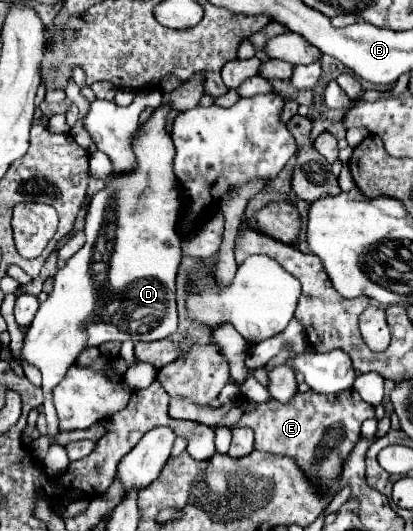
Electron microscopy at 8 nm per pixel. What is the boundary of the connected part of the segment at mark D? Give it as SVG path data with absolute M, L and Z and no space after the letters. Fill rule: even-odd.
M160 104L160 106L152 112L152 116L150 116L144 124L138 126L138 130L136 130L136 134L134 134L134 138L132 138L132 150L134 150L134 156L136 156L136 168L130 170L130 172L114 174L114 176L110 178L110 182L108 182L98 194L92 196L92 202L90 202L88 214L86 214L86 222L84 222L86 242L84 242L84 246L66 262L66 266L64 266L62 270L56 272L56 276L54 276L54 290L52 290L52 294L40 304L38 314L34 316L34 320L32 320L32 324L30 324L30 330L28 330L26 338L24 338L22 358L28 360L30 364L34 364L34 366L42 372L42 390L44 390L44 403L42 408L46 416L48 429L48 434L46 434L46 436L48 436L48 440L50 440L50 446L56 446L56 444L54 444L54 438L56 438L56 434L58 434L58 416L52 401L52 390L54 390L54 386L64 378L66 370L76 362L76 356L78 356L84 348L88 348L88 346L100 346L102 342L110 342L110 340L116 340L116 342L124 342L124 340L132 340L132 342L156 342L156 340L168 338L168 336L174 334L176 328L178 328L178 312L176 312L176 274L178 274L180 260L182 260L182 250L180 250L180 240L182 240L182 238L180 238L178 232L176 232L176 222L178 222L176 210L180 210L180 182L178 182L178 178L176 178L176 174L174 174L174 154L176 154L176 150L174 150L174 144L172 144L172 138L170 138L168 130L166 130L166 122L168 122L168 114L170 114L170 112L172 112L172 104ZM110 204L114 204L114 208L116 208L116 222L114 222L114 226L110 228L110 234L108 234L108 236L110 236L110 242L106 242L104 238L100 238L100 230L102 230L102 226L104 226L104 222L106 222L106 208L108 208Z

